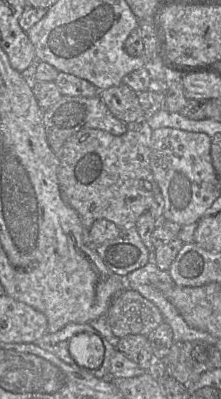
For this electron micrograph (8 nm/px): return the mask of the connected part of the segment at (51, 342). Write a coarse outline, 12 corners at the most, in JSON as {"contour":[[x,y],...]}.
{"contour":[[70,323],[35,341],[67,365],[78,367],[69,353],[70,339],[94,332],[89,323]]}

